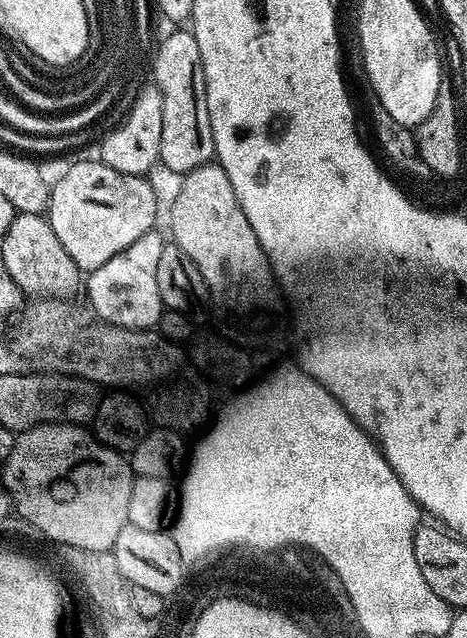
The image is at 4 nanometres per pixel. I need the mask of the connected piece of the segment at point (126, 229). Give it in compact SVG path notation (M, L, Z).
M100 160L74 162L50 186L48 219L52 231L64 250L78 265L79 271L100 268L108 260L132 244L155 225L158 198L150 187L149 177L116 172Z

